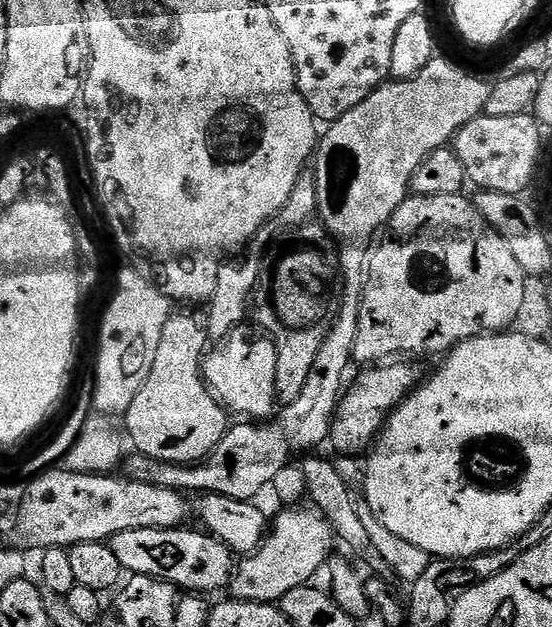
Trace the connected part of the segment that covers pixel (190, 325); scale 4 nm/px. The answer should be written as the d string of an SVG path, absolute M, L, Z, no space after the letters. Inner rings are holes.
M169 316L166 326L162 326L162 342L158 342L158 355L146 382L138 390L134 402L130 402L126 419L126 436L137 453L152 460L162 460L166 464L195 464L216 449L218 442L230 427L230 416L223 404L212 394L212 389L204 383L204 357L209 347L210 337L205 325L192 316Z

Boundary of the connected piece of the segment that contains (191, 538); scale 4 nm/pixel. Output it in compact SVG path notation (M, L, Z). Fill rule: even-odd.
M188 526L154 530L122 530L110 541L121 569L133 576L152 576L192 594L227 589L234 575L234 553L207 531L191 532ZM233 560L233 564L232 564Z

